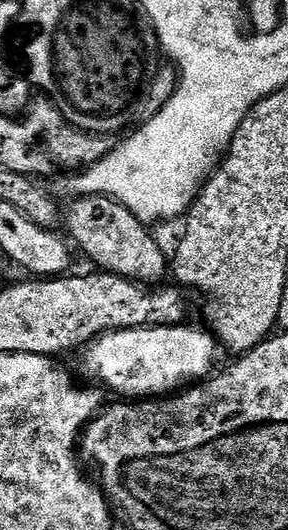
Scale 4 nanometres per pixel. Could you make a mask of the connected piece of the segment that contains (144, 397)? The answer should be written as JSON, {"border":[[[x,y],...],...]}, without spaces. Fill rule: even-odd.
{"border":[[[189,326],[132,327],[109,331],[84,348],[85,371],[91,378],[98,379],[93,380],[98,384],[106,383],[117,394],[114,396],[129,401],[148,401],[180,392],[204,380],[218,366],[219,343],[213,332],[204,326]]]}

